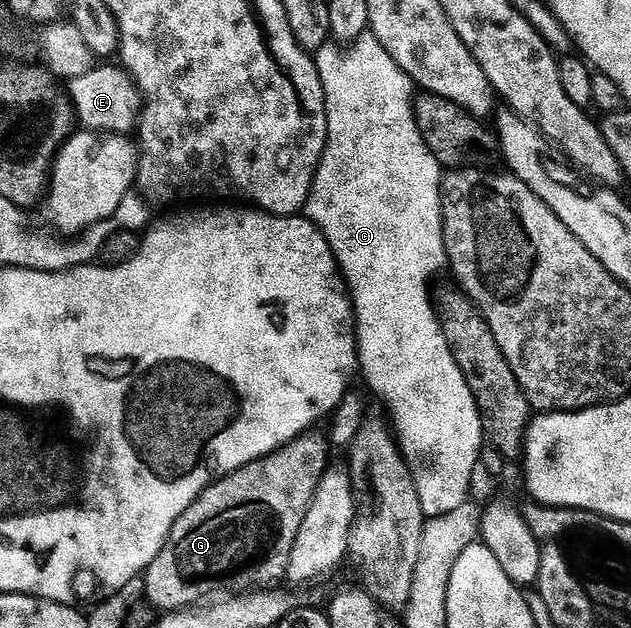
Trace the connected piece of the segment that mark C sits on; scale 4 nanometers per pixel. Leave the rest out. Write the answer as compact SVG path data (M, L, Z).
M372 32L360 34L352 42L345 45L326 44L322 46L320 50L316 51L315 61L325 93L327 144L321 157L321 163L317 166L317 175L313 177L313 187L309 193L309 203L305 205L304 213L310 222L315 223L321 229L321 235L325 237L335 256L337 269L340 270L349 296L353 300L353 313L357 320L359 370L363 378L365 374L370 388L390 406L388 417L391 419L391 426L395 431L395 437L400 445L405 463L413 472L415 488L419 492L419 508L423 508L426 519L435 516L447 516L447 512L455 512L455 508L470 501L469 489L473 486L473 469L476 471L481 461L483 431L479 408L475 404L475 396L471 396L471 388L467 388L467 380L463 380L463 372L459 372L459 364L455 364L455 356L451 356L451 348L447 348L447 340L443 336L441 325L437 319L437 312L433 309L431 301L429 277L439 273L443 268L446 269L447 266L445 237L441 223L443 167L431 152L431 148L427 148L427 144L417 127L417 121L413 115L415 84L402 72L399 64L395 64L395 60L391 60L391 56L383 48L383 44L379 44L379 40Z

